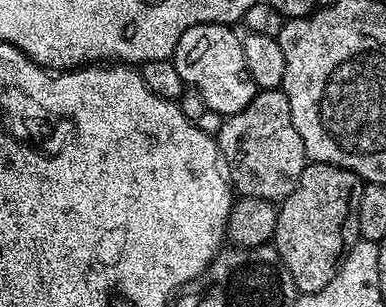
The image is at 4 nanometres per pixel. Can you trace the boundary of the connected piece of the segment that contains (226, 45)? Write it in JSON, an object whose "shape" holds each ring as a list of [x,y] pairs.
{"shape":[[[196,23],[176,43],[176,51],[171,57],[172,64],[178,69],[182,81],[200,94],[200,99],[219,117],[227,117],[246,109],[250,101],[254,101],[257,93],[254,77],[250,77],[250,69],[246,69],[246,53],[242,53],[243,38],[235,35],[231,26],[223,23]]]}

